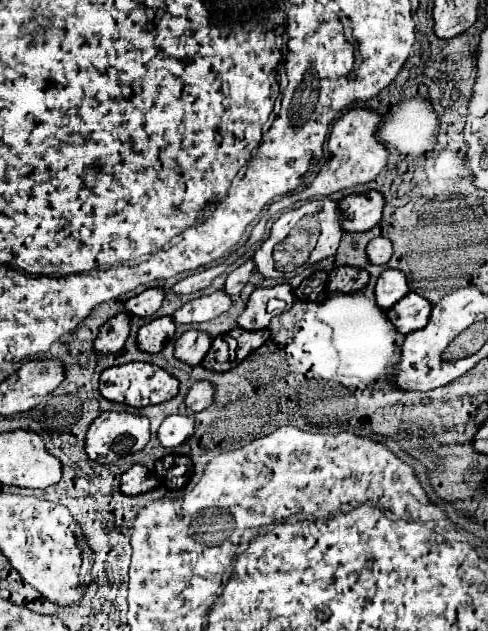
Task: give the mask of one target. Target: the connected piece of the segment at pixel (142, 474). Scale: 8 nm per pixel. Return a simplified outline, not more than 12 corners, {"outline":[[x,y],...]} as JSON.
{"outline":[[134,464],[122,474],[120,490],[136,496],[158,488],[146,466]]}

